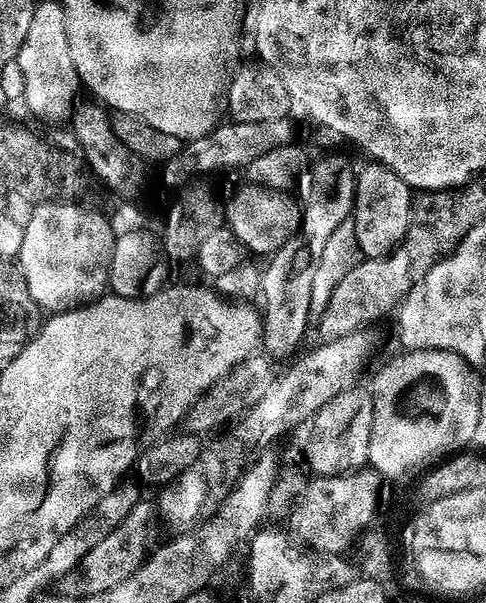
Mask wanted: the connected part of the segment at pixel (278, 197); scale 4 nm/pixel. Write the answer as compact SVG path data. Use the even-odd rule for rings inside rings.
M243 184L243 187L228 200L227 206L225 202L225 226L231 230L244 251L251 253L252 250L255 254L270 256L300 229L301 214L296 199L290 193Z

